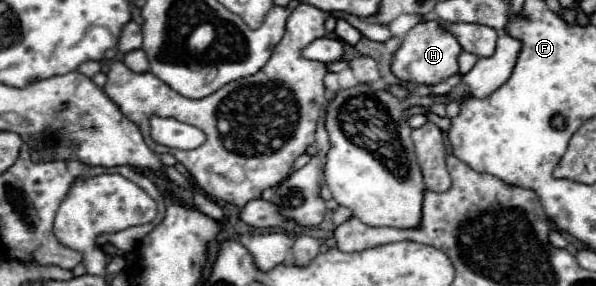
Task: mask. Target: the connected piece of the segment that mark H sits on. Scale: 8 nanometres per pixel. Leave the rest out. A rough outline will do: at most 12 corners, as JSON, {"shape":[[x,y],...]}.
{"shape":[[421,19],[393,53],[399,81],[437,85],[459,71],[459,41]]}

